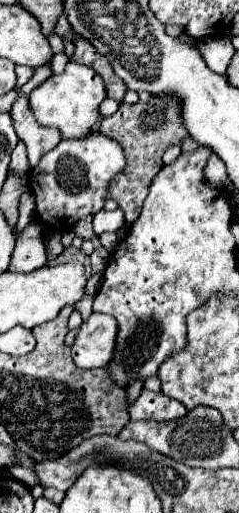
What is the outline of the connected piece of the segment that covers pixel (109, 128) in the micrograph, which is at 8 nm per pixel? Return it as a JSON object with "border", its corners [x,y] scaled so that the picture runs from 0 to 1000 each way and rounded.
{"border":[[[632,189],[623,201],[531,205],[506,201],[490,220],[439,228],[414,244],[414,259],[506,279],[531,310],[531,326],[506,341],[490,341],[456,361],[456,380],[498,396],[523,415],[523,431],[556,435],[598,404],[598,392],[623,376],[623,361],[657,333],[674,329],[674,306],[707,283],[749,283],[782,255],[749,232],[749,201],[715,197],[715,189]]]}

